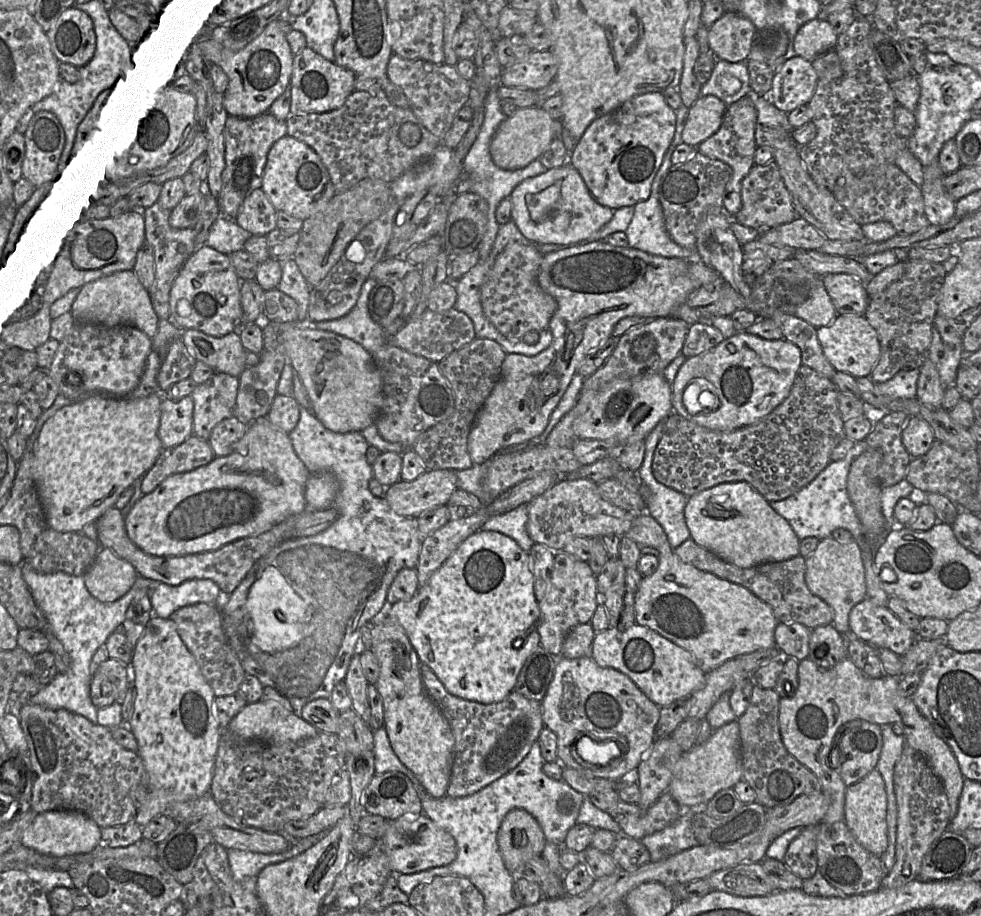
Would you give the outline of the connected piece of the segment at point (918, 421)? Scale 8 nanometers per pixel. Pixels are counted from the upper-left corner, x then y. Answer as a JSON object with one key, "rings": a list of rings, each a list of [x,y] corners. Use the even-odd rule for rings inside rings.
{"rings":[[[910,417],[902,430],[902,444],[912,458],[925,455],[935,437],[930,425],[921,417]]]}

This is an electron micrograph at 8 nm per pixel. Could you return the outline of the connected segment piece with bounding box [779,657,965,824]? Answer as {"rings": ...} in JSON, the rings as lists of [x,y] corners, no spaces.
{"rings":[[[804,658],[798,665],[798,687],[795,693],[779,702],[779,727],[782,742],[787,751],[801,764],[812,771],[821,783],[821,792],[828,798],[829,807],[822,820],[826,824],[844,821],[845,791],[844,784],[834,762],[834,755],[830,752],[835,747],[835,736],[840,729],[855,720],[866,720],[878,725],[897,723],[903,728],[905,744],[922,754],[927,760],[936,776],[941,780],[950,805],[950,821],[958,811],[959,798],[962,793],[964,776],[960,771],[958,762],[951,748],[935,733],[931,723],[920,713],[911,697],[904,697],[899,692],[899,677],[884,674],[880,678],[871,678],[865,675],[853,662],[844,658],[830,669],[823,669],[813,661]]]}

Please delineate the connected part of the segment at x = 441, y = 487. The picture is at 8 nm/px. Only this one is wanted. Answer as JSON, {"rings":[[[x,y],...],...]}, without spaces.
{"rings":[[[427,470],[413,481],[399,480],[392,486],[386,487],[384,499],[396,514],[408,518],[418,518],[433,508],[447,505],[452,493],[458,489],[456,471],[460,470]]]}

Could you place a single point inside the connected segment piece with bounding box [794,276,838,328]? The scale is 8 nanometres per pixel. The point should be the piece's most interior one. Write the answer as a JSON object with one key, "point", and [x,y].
{"point":[817,309]}

